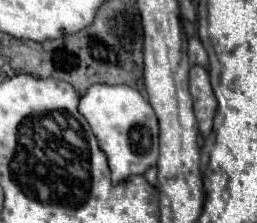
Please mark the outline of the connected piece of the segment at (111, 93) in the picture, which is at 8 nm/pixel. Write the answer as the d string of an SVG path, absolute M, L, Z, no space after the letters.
M93 85L79 103L79 111L83 117L89 121L95 137L99 139L99 147L105 151L109 159L109 169L111 169L111 179L113 183L119 183L127 179L129 175L143 175L147 167L157 163L159 155L159 143L157 143L157 117L149 105L149 101L143 99L143 95L129 87L129 85Z

